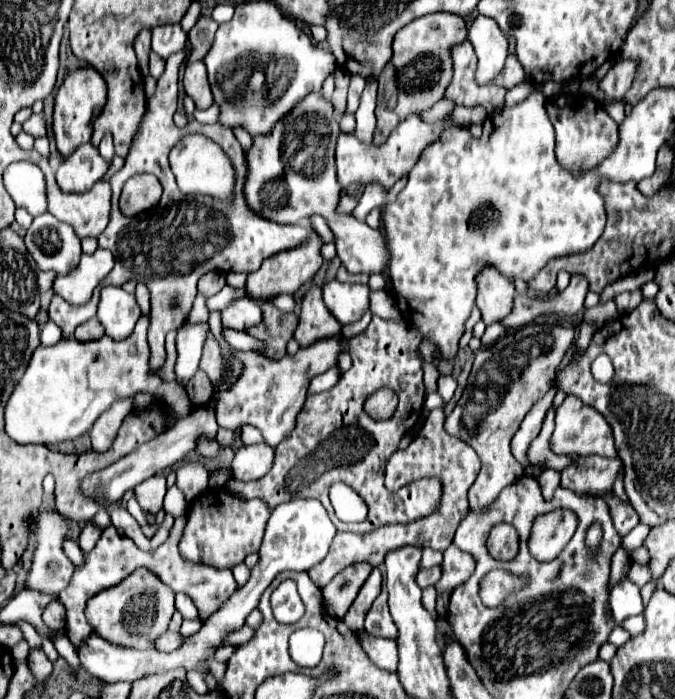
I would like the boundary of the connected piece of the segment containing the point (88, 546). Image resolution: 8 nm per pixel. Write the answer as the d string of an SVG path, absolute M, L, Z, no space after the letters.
M86 522L84 530L82 530L82 534L80 534L80 548L82 548L84 552L90 552L90 550L96 546L101 534L102 530L100 530L98 526L94 526L92 522Z

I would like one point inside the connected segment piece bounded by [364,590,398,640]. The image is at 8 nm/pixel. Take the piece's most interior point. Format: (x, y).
(379, 623)

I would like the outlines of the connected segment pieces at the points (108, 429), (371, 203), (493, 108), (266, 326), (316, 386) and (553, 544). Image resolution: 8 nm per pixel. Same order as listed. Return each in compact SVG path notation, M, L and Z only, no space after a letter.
M134 396L114 402L114 406L110 406L110 410L106 410L106 414L102 414L102 418L98 418L98 422L92 426L92 432L90 432L94 450L106 452L112 446L112 440L122 424L122 420L126 418L126 414L132 408L134 408Z
M402 176L390 190L382 190L374 182L368 184L366 190L364 190L364 194L362 194L362 198L360 198L360 202L358 202L358 206L350 214L354 218L358 218L358 220L366 220L366 216L368 216L368 212L372 208L380 208L380 206L386 206L386 204L394 202L394 198L400 194L402 186L406 186L406 176Z
M466 40L454 50L450 50L454 58L454 76L450 82L450 88L446 88L444 98L452 100L454 106L484 106L488 114L500 112L505 102L505 90L492 89L490 84L480 86L474 80L474 68L476 68L476 54L472 44Z
M264 304L264 322L246 330L246 334L262 342L262 356L278 360L286 356L286 344L294 336L296 326L298 318L294 314L286 314L272 304Z
M338 366L330 368L328 372L324 374L318 374L314 380L310 380L310 386L308 386L308 392L324 392L324 390L330 390L336 382L338 382L338 376L340 376L340 370Z
M552 510L534 518L530 528L530 554L539 562L550 562L564 550L576 532L578 518L572 510Z

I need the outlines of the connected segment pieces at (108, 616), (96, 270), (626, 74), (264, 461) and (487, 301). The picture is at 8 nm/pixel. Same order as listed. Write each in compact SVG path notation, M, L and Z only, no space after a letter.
M136 570L124 582L100 590L94 598L90 598L86 604L86 618L92 630L112 644L150 650L154 648L154 638L168 630L174 610L174 592L148 570Z
M98 248L94 254L82 254L80 264L72 272L56 276L54 292L74 306L86 304L92 296L92 290L112 270L112 266L114 256L110 250Z
M618 60L614 68L606 74L606 78L600 82L600 90L610 98L612 102L622 102L624 94L630 90L636 74L636 62L634 60Z
M250 444L238 448L232 460L232 474L236 480L258 480L262 478L274 460L274 448L262 444Z
M486 268L478 276L478 298L476 304L482 310L484 324L494 324L512 310L514 298L514 284L510 278L502 276L496 268Z

